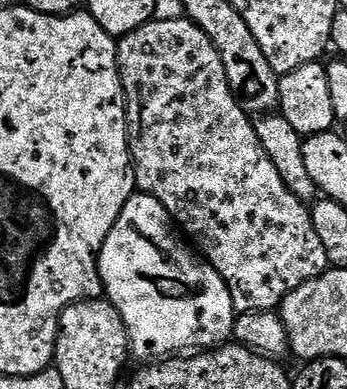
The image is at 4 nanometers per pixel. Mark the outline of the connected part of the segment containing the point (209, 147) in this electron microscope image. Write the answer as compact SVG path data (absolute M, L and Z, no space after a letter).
M154 18L139 26L131 34L120 37L117 46L117 63L121 65L121 78L126 89L141 92L141 129L136 129L131 140L131 168L135 173L135 184L140 191L146 192L148 196L154 196L161 203L161 207L167 209L172 216L174 225L192 243L196 251L218 272L225 280L227 290L233 299L234 309L238 313L243 312L268 312L276 309L291 294L291 290L299 287L304 280L314 280L316 276L321 276L330 267L327 258L327 250L323 250L323 242L313 229L313 218L310 209L301 201L297 200L279 178L279 170L275 170L275 162L267 158L267 150L259 142L259 138L253 129L254 121L250 113L244 112L237 105L237 97L229 88L227 70L221 61L219 50L211 42L211 38L206 32L192 20L180 18L181 20L161 20Z

